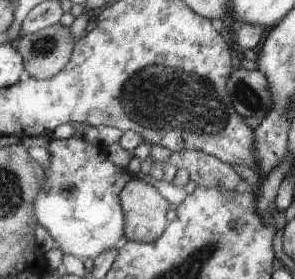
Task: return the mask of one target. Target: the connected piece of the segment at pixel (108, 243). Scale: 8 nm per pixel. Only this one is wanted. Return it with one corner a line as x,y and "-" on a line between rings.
78,125
76,132
67,139
51,137
47,144
49,165
35,211
39,224
50,232
63,254
93,259
124,242
126,218
119,198
132,176
124,168
112,164
108,150
85,140
83,131
84,127

